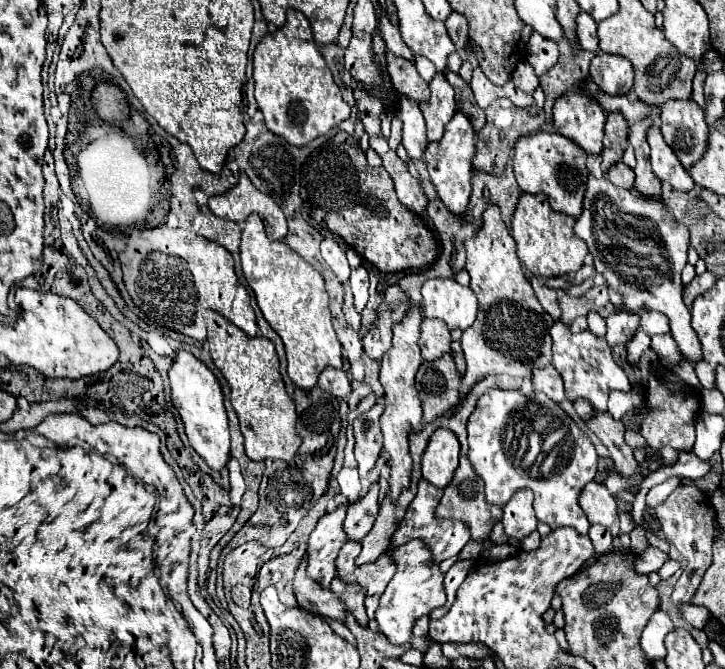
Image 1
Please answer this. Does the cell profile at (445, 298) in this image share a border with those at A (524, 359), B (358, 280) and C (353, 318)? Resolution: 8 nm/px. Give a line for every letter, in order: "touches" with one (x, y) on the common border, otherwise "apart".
A: touches (477, 307)
B: apart
C: apart

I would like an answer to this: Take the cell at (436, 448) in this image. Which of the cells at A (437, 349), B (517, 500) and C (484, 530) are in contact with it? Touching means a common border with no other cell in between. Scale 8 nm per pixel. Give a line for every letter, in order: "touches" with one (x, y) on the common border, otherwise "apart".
A: apart
B: apart
C: touches (454, 473)

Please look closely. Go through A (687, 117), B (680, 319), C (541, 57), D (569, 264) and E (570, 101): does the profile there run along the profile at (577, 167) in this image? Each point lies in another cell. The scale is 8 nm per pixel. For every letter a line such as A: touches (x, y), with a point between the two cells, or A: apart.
A: apart
B: touches (583, 196)
C: apart
D: touches (549, 203)
E: touches (573, 141)

